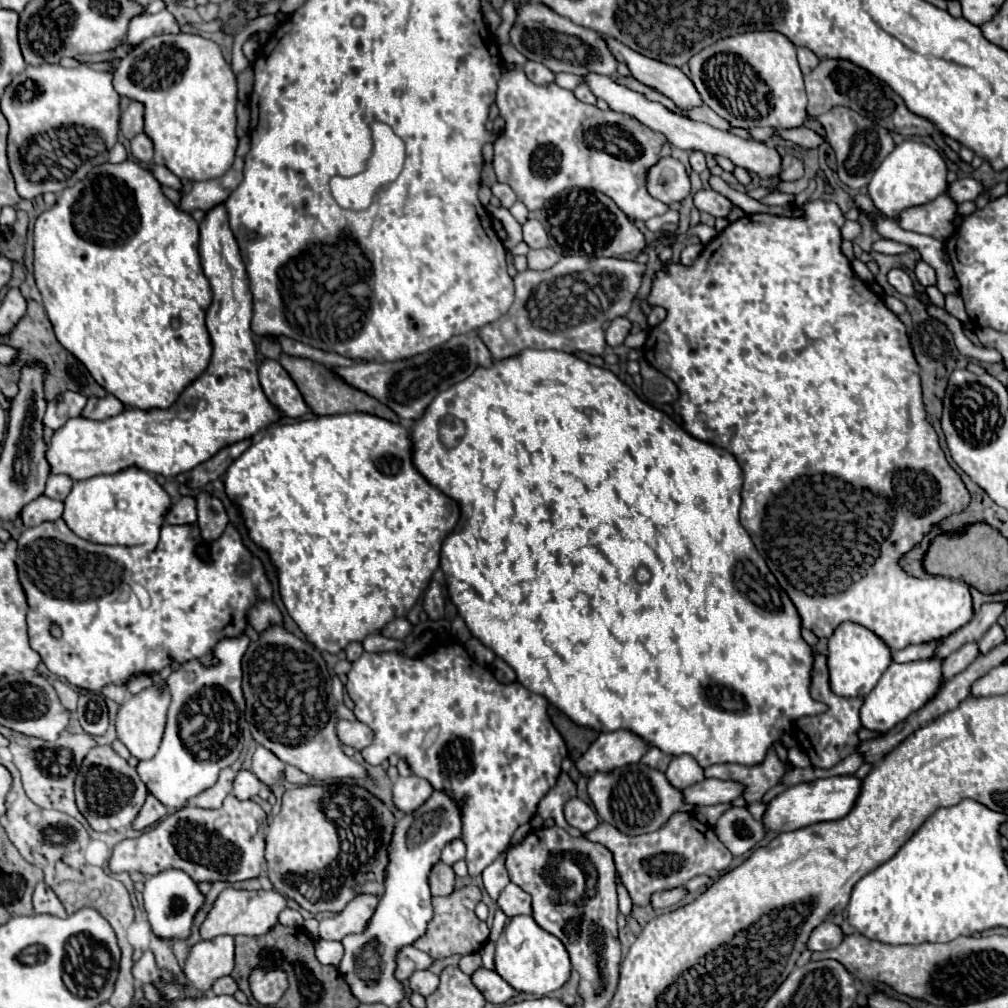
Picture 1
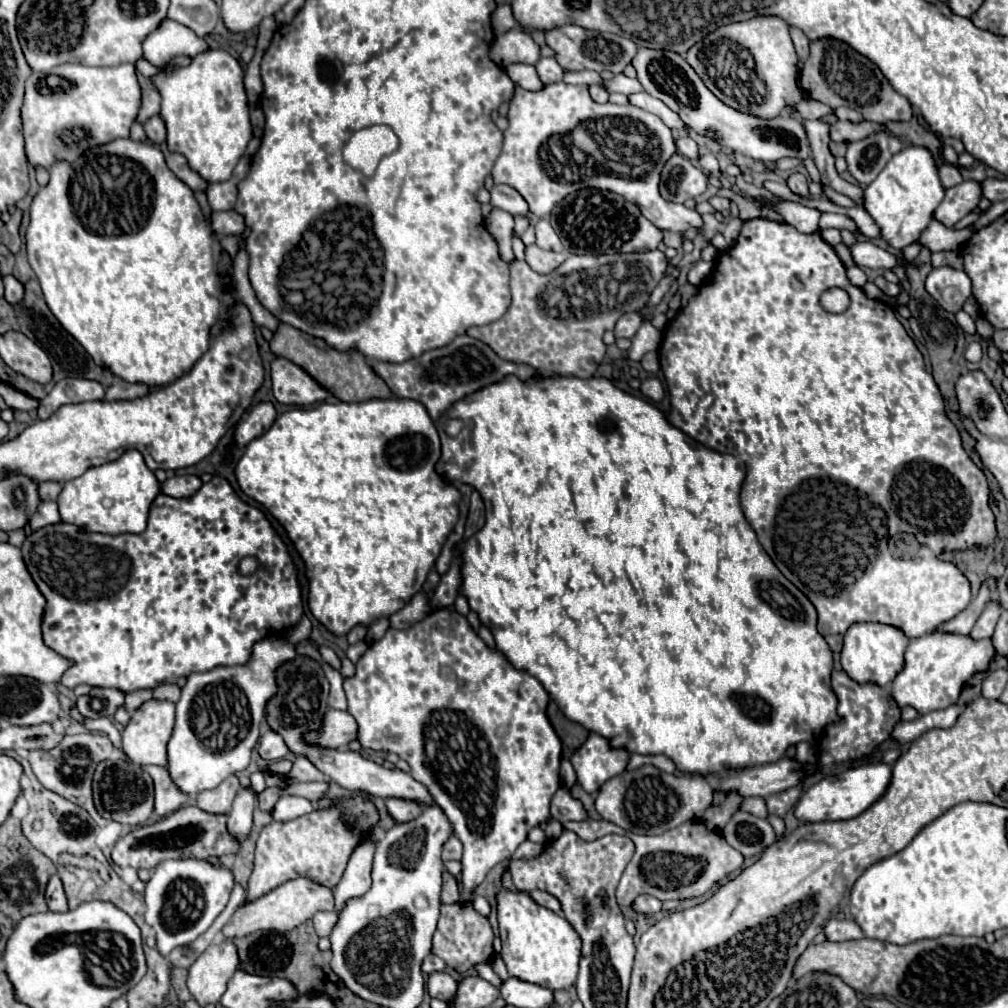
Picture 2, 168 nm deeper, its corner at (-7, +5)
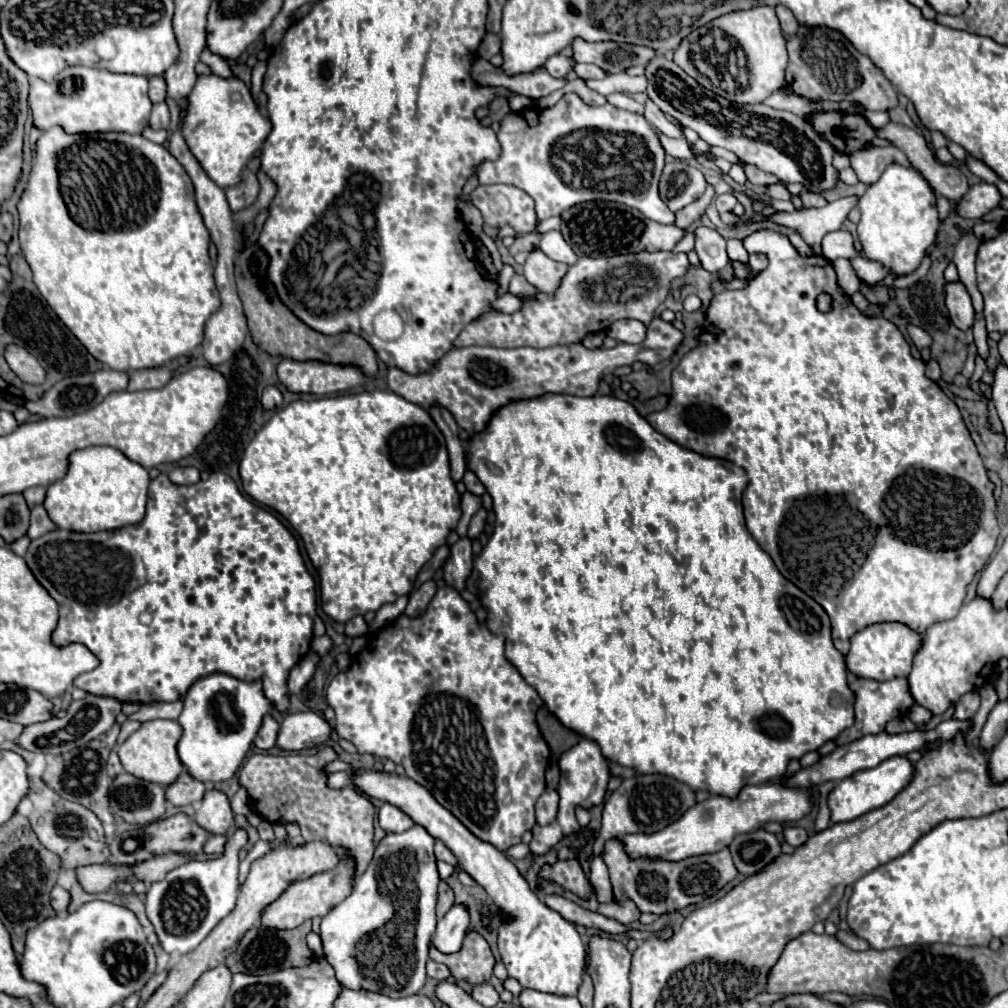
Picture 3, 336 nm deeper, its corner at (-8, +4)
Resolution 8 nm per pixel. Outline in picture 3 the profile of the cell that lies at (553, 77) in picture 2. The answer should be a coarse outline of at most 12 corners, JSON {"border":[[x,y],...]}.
{"border":[[556,54],[544,66],[550,76],[564,78],[572,70],[572,58]]}

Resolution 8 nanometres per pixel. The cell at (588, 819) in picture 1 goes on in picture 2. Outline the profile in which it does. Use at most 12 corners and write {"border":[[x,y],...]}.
{"border":[[567,787],[551,799],[551,819],[559,823],[587,819],[581,801]]}

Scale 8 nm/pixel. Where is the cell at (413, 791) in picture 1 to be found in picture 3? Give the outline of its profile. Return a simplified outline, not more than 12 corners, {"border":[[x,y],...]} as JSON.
{"border":[[382,804],[378,822],[386,832],[404,832],[414,820],[392,804]]}

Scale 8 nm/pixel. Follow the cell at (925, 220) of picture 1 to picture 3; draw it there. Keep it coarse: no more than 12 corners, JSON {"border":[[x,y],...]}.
{"border":[[978,182],[958,202],[960,218],[982,218],[1002,196],[996,186]]}

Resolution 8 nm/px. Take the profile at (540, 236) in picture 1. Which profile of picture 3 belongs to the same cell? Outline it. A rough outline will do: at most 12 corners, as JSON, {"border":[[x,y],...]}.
{"border":[[558,230],[540,238],[540,250],[558,262],[574,264],[578,256]]}

